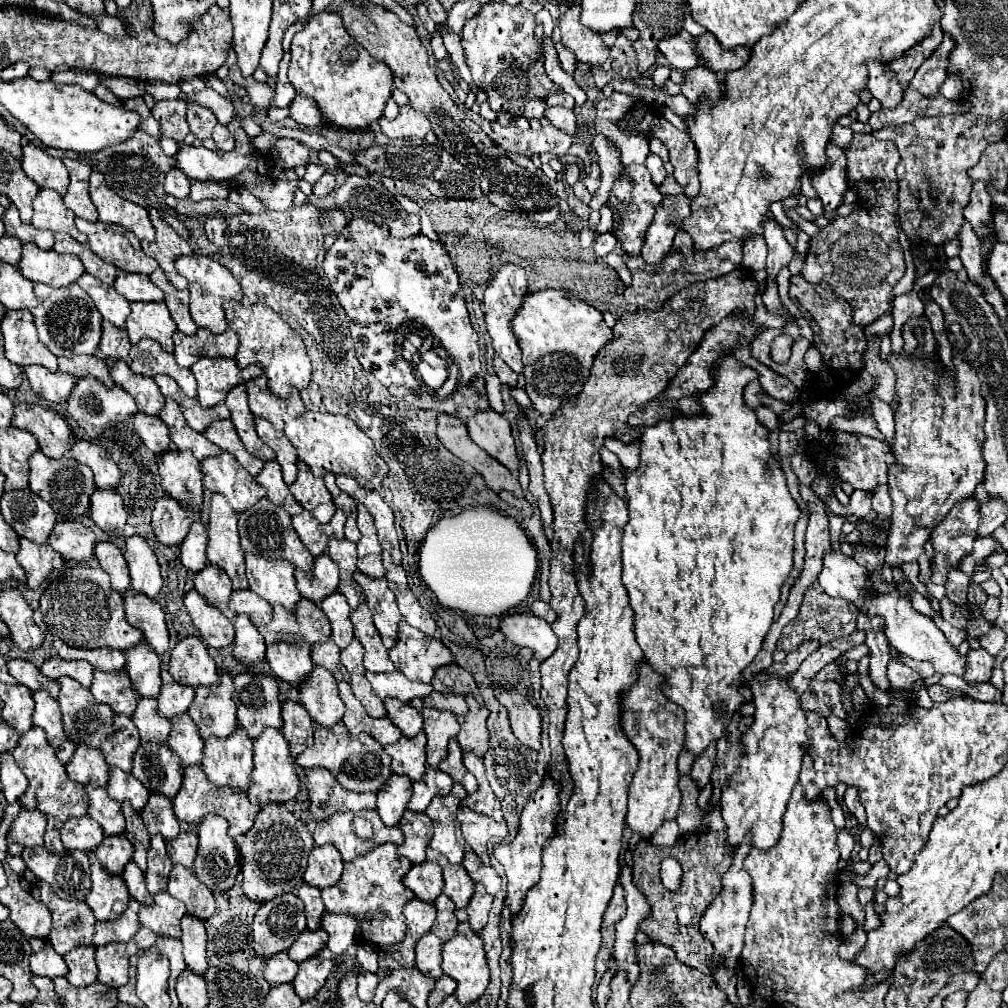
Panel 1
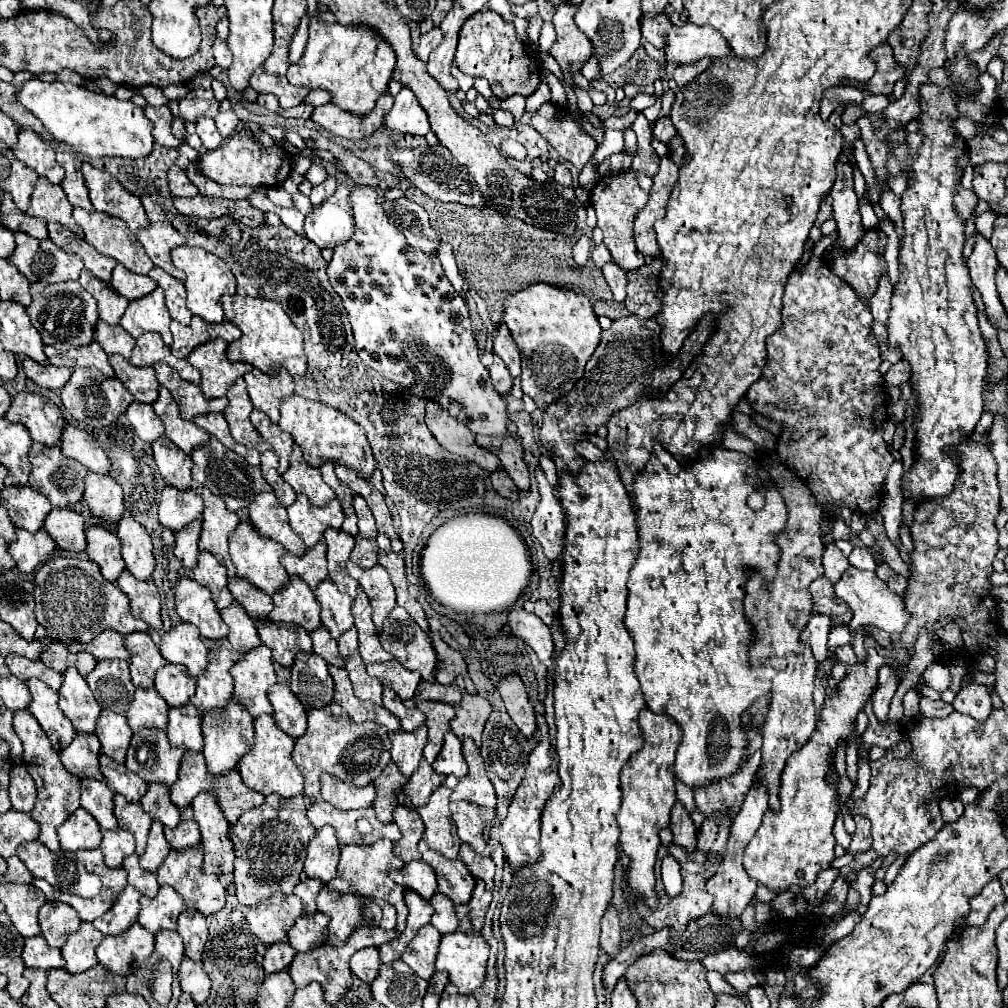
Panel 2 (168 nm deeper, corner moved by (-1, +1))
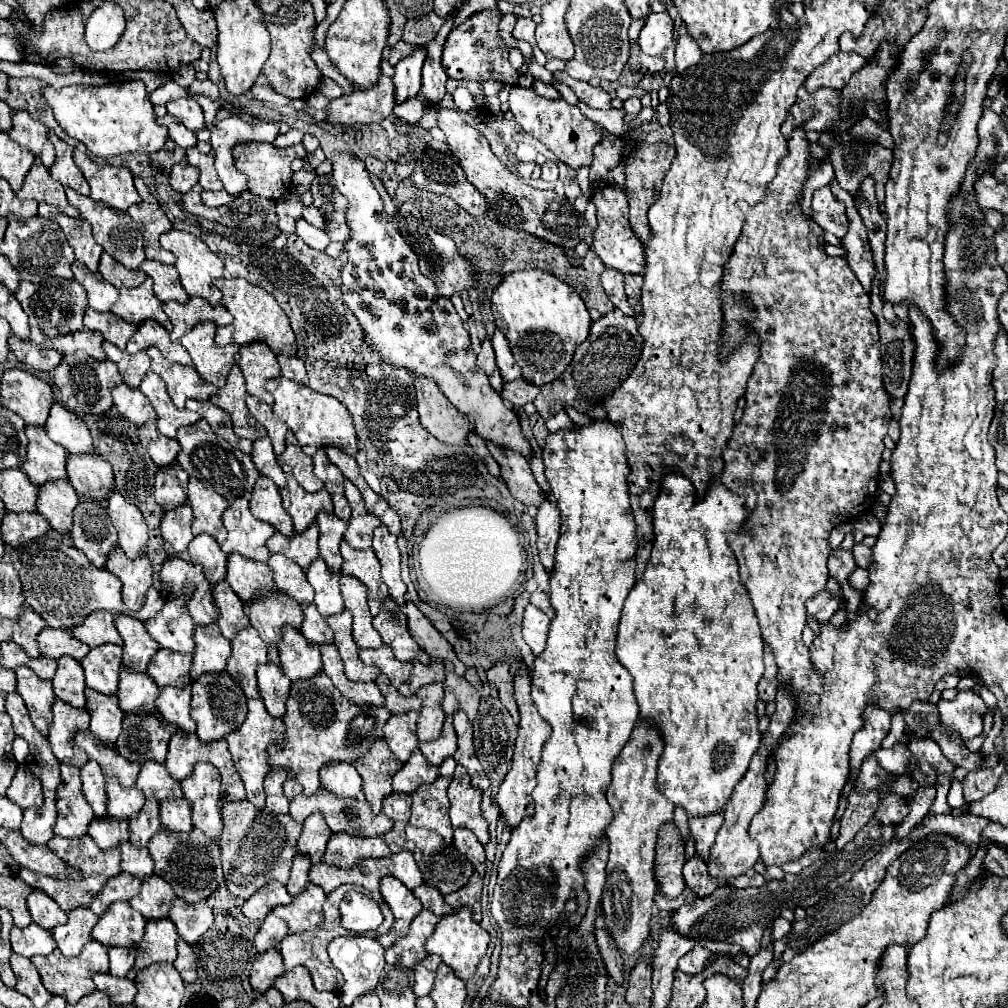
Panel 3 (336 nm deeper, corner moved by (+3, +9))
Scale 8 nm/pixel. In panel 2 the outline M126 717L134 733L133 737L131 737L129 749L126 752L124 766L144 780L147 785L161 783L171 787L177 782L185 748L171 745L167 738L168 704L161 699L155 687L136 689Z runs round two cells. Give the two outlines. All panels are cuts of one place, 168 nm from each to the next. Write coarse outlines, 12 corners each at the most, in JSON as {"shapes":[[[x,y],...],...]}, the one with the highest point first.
{"shapes":[[[155,687],[136,689],[126,717],[134,733],[166,731],[169,706]],[[166,731],[131,737],[124,766],[147,785],[177,782],[185,748]]]}

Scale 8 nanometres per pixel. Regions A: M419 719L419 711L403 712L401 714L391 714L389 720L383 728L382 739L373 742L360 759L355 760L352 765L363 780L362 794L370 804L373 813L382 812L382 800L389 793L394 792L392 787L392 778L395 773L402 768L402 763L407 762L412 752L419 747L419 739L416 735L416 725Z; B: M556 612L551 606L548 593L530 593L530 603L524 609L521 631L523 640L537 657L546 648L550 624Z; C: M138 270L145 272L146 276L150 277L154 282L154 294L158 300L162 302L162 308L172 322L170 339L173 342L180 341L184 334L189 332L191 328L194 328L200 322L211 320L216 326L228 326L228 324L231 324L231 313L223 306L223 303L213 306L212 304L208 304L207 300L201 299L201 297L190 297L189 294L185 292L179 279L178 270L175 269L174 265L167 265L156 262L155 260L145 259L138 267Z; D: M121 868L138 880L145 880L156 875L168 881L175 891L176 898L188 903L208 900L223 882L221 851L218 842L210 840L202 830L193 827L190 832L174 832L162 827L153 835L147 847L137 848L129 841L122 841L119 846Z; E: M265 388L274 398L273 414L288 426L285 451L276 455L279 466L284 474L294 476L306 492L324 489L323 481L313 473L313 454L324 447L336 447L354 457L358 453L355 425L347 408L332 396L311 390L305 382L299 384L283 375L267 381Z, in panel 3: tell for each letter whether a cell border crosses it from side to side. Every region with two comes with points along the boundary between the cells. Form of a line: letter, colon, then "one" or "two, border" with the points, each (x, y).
A: two, border (382, 739), (392, 753), (402, 762)
B: two, border (530, 604), (536, 605), (551, 619)
C: two, border (190, 297), (184, 303), (173, 300), (162, 303)
D: two, border (147, 847), (153, 863), (154, 874)
E: two, border (288, 429), (298, 441), (298, 445), (311, 457)

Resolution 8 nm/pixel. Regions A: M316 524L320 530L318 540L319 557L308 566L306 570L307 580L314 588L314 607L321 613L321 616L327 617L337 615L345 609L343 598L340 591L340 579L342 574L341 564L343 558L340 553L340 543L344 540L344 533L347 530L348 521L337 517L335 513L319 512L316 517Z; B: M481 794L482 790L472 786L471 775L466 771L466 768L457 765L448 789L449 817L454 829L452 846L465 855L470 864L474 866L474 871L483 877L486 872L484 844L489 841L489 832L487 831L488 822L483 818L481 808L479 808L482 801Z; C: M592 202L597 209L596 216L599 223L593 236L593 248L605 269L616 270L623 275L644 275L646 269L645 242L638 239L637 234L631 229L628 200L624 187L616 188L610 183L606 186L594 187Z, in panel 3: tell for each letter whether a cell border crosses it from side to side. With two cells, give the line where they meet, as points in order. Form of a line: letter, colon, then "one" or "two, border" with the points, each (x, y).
A: two, border (319, 556), (331, 571), (339, 573)
B: two, border (454, 829), (456, 827), (467, 827), (483, 845)
C: one

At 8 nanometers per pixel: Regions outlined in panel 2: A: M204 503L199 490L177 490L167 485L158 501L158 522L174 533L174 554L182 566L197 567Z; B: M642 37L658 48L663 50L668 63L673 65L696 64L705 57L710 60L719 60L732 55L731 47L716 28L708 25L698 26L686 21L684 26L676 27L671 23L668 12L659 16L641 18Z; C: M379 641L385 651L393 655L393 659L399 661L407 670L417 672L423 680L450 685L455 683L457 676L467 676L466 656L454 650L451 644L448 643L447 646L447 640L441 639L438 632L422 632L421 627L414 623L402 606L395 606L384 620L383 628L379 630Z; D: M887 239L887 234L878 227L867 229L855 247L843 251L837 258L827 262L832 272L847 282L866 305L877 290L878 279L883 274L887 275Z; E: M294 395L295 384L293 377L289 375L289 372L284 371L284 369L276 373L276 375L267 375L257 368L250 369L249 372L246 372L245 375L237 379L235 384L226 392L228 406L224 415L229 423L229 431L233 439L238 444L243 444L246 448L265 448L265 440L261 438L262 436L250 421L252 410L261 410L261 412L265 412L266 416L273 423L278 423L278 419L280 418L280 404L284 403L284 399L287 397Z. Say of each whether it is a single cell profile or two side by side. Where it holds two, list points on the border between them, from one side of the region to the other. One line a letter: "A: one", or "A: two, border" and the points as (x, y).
A: two, border (201, 517), (197, 516), (174, 533)
B: two, border (674, 25), (665, 33), (664, 51)
C: two, border (430, 633), (429, 638), (437, 657), (433, 671), (436, 680)
D: one
E: two, border (242, 376), (250, 402), (254, 408)

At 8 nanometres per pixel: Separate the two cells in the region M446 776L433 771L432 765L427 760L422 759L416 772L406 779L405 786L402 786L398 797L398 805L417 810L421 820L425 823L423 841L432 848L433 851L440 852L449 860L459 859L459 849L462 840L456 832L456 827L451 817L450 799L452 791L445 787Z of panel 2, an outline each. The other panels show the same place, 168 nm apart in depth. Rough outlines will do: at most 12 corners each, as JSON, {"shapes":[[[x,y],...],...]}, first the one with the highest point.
{"shapes":[[[422,759],[402,786],[398,805],[417,810],[445,775]],[[436,788],[417,808],[423,841],[449,860],[459,859],[462,840],[451,817],[452,791]]]}

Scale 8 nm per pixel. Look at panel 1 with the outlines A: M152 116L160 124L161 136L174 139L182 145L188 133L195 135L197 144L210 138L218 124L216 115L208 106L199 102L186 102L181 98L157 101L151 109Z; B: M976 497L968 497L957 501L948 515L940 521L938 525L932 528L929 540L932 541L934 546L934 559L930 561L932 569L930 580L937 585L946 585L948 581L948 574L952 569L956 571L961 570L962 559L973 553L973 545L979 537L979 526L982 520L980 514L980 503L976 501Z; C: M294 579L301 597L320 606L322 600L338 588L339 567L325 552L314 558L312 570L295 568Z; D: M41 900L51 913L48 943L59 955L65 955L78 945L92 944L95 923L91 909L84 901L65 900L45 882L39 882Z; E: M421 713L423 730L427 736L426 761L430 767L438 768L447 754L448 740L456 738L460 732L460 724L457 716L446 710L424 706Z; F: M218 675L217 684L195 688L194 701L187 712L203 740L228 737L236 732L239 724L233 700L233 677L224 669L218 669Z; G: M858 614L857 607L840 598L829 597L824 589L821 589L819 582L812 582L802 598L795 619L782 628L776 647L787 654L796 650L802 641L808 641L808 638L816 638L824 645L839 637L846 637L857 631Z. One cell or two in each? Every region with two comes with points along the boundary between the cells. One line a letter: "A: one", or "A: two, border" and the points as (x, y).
A: two, border (187, 102), (185, 120), (191, 131)
B: one
C: one
D: one
E: one
F: one
G: one

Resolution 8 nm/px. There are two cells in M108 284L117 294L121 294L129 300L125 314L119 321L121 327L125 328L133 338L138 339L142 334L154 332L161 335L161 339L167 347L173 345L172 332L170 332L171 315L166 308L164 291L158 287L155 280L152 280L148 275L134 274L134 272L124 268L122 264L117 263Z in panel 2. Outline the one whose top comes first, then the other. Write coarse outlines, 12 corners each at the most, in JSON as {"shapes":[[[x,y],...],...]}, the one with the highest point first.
{"shapes":[[[117,263],[108,282],[129,301],[158,287],[148,275]],[[164,291],[129,301],[119,325],[136,339],[149,332],[174,342]]]}

